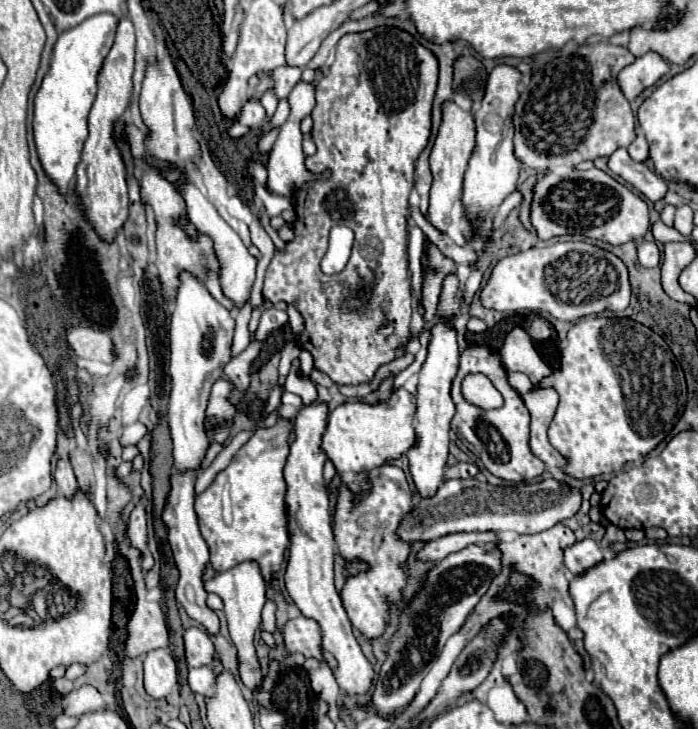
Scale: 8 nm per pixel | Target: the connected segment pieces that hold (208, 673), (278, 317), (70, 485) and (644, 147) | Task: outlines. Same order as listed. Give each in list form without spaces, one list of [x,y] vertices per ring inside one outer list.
[[[208,666],[192,668],[188,674],[188,684],[190,684],[192,692],[208,696],[214,692],[214,672]]]
[[[270,308],[262,314],[258,328],[254,337],[258,340],[264,340],[272,330],[288,325],[288,315],[286,311]]]
[[[58,460],[54,480],[58,484],[58,492],[64,496],[72,496],[78,490],[78,482],[76,482],[76,476],[74,476],[68,460]]]
[[[638,134],[636,140],[628,146],[628,154],[634,162],[646,162],[648,160],[648,142],[642,134]]]

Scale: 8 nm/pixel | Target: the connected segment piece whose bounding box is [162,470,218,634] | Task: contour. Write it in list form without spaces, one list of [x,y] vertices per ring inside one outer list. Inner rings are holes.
[[[172,470],[172,474],[170,474],[170,486],[172,488],[170,488],[164,512],[162,512],[162,520],[168,528],[168,544],[172,548],[176,566],[180,570],[176,600],[184,606],[184,610],[188,612],[190,618],[204,624],[210,634],[216,634],[218,632],[218,616],[216,616],[214,610],[210,610],[206,606],[206,590],[202,586],[202,572],[204,572],[204,566],[208,564],[210,554],[208,554],[208,546],[206,546],[204,538],[200,536],[198,518],[194,514],[194,480],[196,480],[194,470],[186,470],[186,472]]]

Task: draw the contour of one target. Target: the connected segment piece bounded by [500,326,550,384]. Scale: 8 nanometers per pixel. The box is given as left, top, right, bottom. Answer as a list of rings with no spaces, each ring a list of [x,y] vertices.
[[[516,326],[512,332],[508,332],[508,336],[500,348],[500,358],[502,358],[502,364],[506,366],[506,370],[524,372],[532,380],[532,384],[538,384],[544,376],[550,374],[550,368],[538,356],[538,352],[532,344],[532,338],[520,326]]]

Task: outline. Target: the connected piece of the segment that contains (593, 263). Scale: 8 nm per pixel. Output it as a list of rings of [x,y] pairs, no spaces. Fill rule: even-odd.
[[[556,242],[502,258],[480,292],[484,308],[498,312],[548,312],[556,320],[574,322],[604,310],[622,312],[632,296],[626,264],[608,250],[586,242]]]

